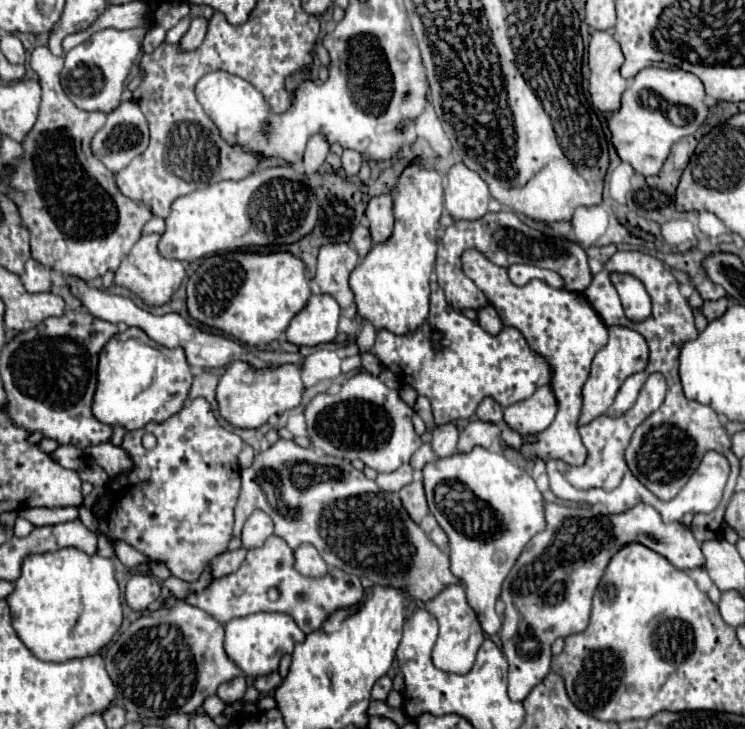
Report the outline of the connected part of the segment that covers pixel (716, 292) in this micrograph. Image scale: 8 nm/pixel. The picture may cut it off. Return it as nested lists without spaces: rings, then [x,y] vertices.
[[[703,280],[703,284],[697,290],[699,290],[703,300],[717,300],[717,298],[727,296],[727,292],[719,284],[713,284],[711,280]]]

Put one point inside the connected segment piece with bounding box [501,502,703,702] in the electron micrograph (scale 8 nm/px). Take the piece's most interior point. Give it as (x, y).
(564, 563)

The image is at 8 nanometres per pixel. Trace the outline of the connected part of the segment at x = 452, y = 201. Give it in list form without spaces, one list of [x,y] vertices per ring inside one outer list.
[[[463,162],[455,164],[447,174],[445,208],[455,220],[477,220],[485,216],[489,188],[485,180],[469,170]]]

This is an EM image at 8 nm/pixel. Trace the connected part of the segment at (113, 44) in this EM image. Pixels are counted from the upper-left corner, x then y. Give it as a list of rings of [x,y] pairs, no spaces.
[[[147,26],[131,30],[107,28],[93,34],[87,42],[71,48],[65,56],[65,66],[61,72],[61,86],[69,100],[81,110],[103,110],[111,112],[119,106],[123,82],[141,50],[141,40]]]

